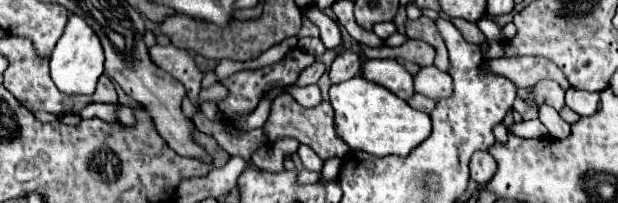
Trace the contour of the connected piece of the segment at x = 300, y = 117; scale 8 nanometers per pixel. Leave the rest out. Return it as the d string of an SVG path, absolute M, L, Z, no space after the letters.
M280 94L274 98L274 104L272 104L272 112L270 112L270 118L268 122L264 124L264 130L268 134L268 138L274 142L278 138L286 138L286 136L292 136L296 140L300 140L300 144L306 144L310 146L322 160L328 160L328 158L344 158L348 154L348 146L336 136L336 130L334 130L334 110L328 102L322 102L318 104L316 108L304 108L300 106L292 96L288 94Z

